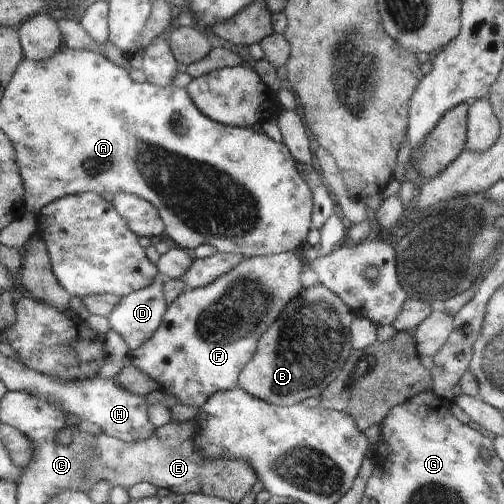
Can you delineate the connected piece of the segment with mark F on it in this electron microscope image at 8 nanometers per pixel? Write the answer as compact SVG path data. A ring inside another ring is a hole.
M293 252L254 255L240 262L236 268L232 268L230 274L222 276L210 286L185 292L171 304L163 326L160 326L152 340L132 352L134 366L156 378L162 384L161 389L173 394L181 404L196 406L201 410L216 392L237 387L240 373L253 360L262 334L304 287L300 280L302 272L303 264Z

